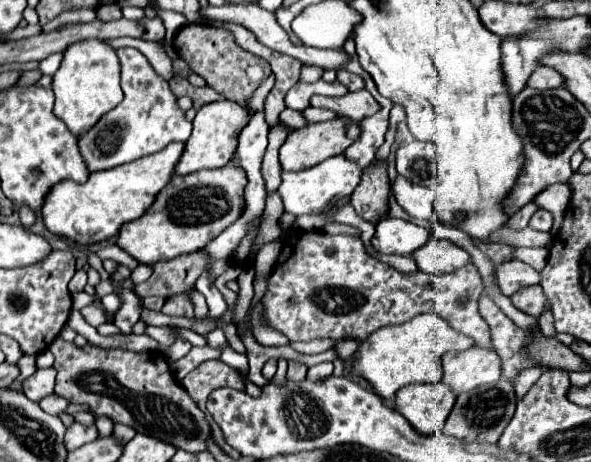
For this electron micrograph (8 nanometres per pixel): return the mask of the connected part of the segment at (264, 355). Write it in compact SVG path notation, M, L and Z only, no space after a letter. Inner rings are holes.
M246 331L242 335L244 339L244 345L248 349L248 361L250 361L250 373L248 373L248 379L258 385L260 389L266 385L264 377L262 377L262 365L268 361L268 359L286 359L286 361L296 361L296 363L302 363L306 367L312 367L316 363L324 363L324 361L334 361L336 359L336 353L334 351L324 351L324 353L318 353L318 355L300 355L296 353L292 347L262 347L254 335L250 331Z

